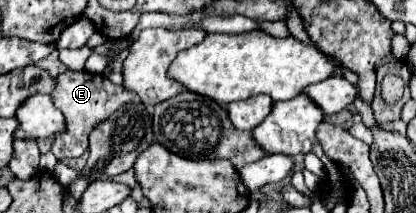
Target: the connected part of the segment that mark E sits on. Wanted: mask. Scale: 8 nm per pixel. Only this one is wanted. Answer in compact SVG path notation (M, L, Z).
M66 70L64 74L56 76L56 80L58 80L58 90L54 90L52 100L66 118L66 132L62 136L56 136L52 144L52 152L58 160L82 156L88 150L88 134L92 132L92 128L102 118L108 118L112 112L116 112L122 104L138 98L134 92L112 84L106 76L92 74L88 70L76 70L76 72Z

